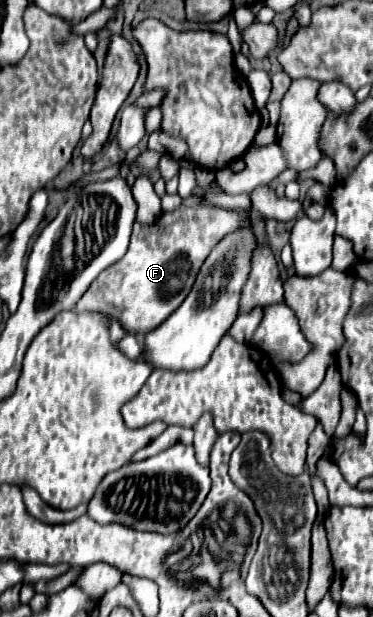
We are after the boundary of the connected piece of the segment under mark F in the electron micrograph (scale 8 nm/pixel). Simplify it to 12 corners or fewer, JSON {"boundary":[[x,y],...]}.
{"boundary":[[187,206],[135,222],[77,310],[143,336],[181,306],[213,246],[251,228]]}

